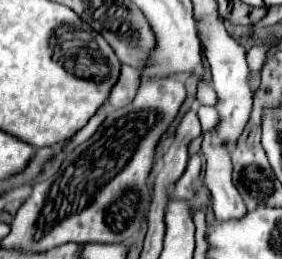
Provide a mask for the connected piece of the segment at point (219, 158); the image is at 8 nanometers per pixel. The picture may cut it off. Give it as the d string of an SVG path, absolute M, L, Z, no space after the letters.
M214 131L202 133L202 153L206 157L206 185L212 195L212 213L216 219L242 219L246 205L232 183L232 163L228 149L218 141Z

